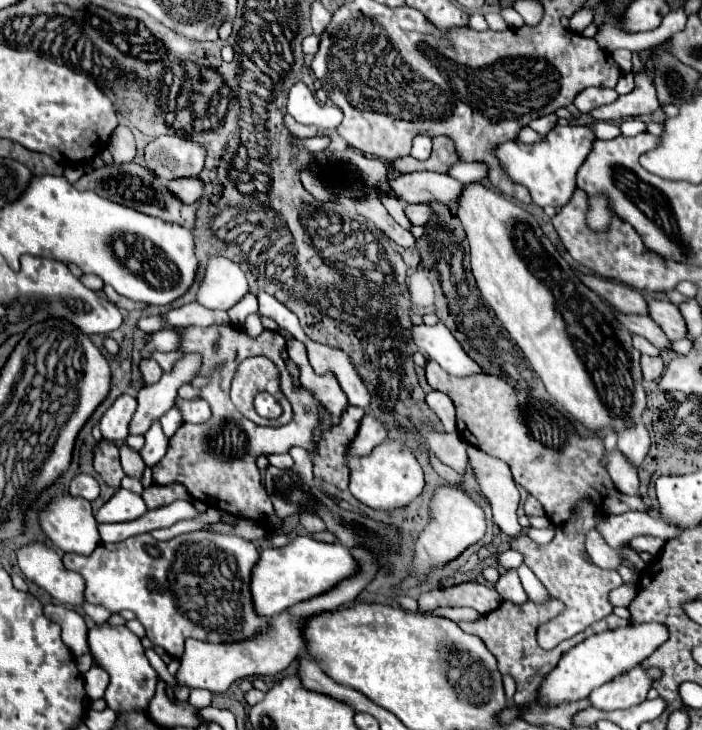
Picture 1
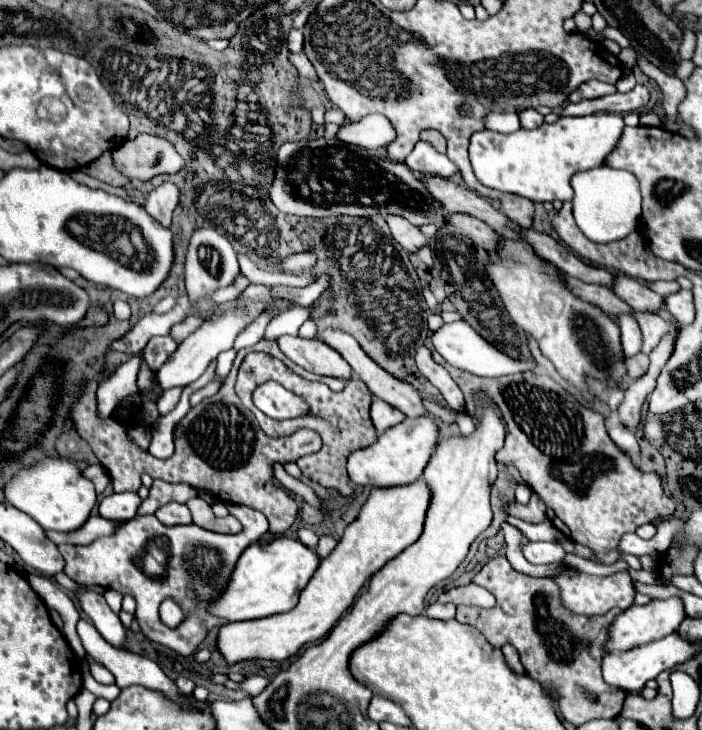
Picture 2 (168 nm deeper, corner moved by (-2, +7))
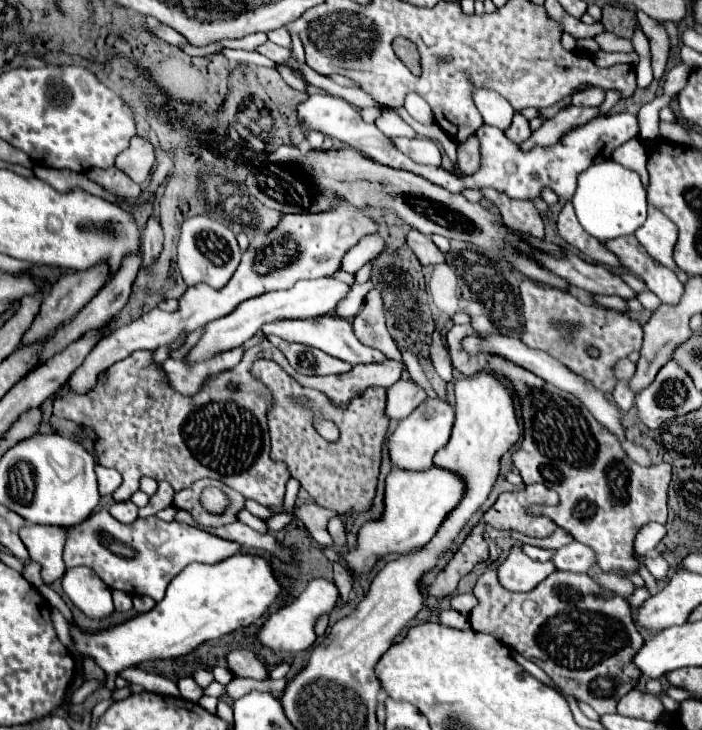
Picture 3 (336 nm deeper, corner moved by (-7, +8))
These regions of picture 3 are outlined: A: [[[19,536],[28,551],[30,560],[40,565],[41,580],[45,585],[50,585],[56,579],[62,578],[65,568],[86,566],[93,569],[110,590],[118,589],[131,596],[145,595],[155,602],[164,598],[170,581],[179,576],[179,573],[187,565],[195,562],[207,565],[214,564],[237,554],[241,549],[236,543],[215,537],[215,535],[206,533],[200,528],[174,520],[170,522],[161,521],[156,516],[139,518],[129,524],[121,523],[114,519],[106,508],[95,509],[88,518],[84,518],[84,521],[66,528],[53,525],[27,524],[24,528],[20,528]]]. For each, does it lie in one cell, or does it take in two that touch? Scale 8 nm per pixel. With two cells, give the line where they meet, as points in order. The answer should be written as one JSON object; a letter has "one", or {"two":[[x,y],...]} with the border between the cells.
{"A":{"two":[[64,528],[62,560],[65,567]]}}

